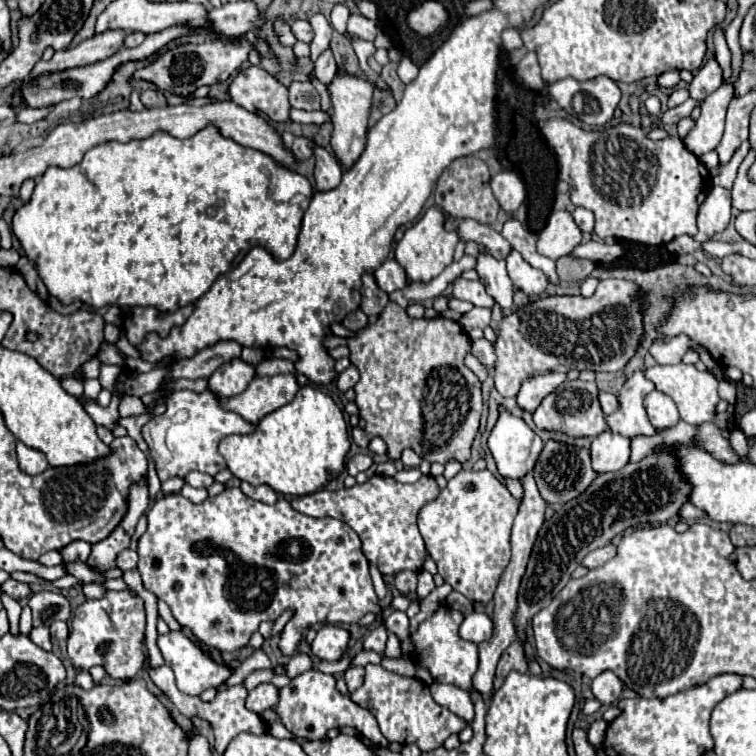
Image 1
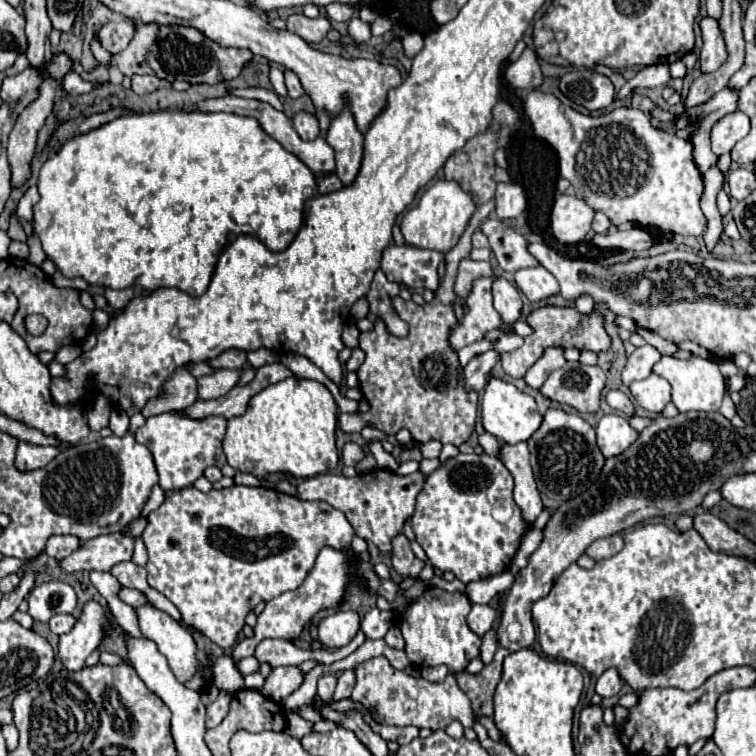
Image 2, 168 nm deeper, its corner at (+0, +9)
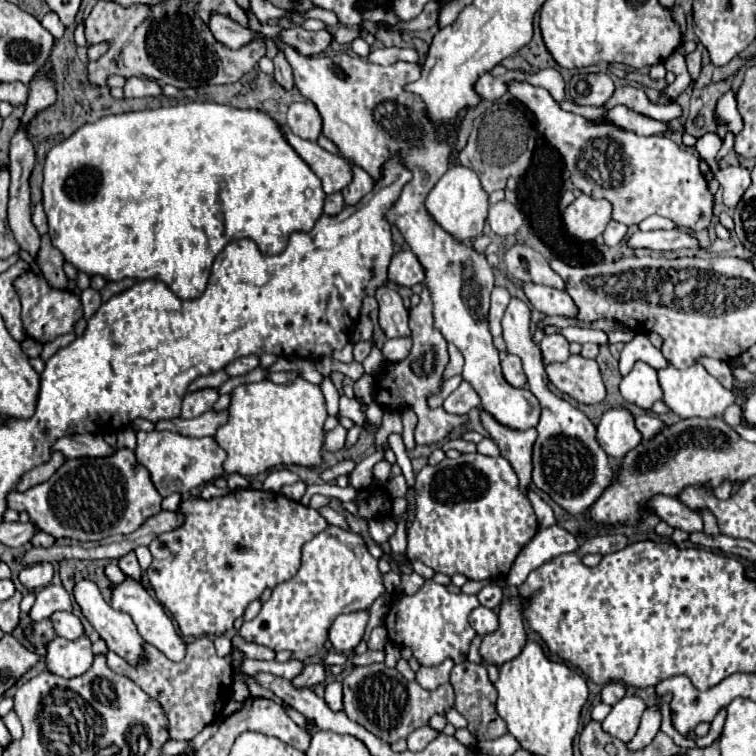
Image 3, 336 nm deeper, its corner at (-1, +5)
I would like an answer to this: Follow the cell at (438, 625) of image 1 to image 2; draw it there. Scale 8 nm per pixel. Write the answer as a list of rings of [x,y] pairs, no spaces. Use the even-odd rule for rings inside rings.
[[[426,588],[400,618],[400,630],[406,640],[406,654],[410,662],[418,668],[444,664],[452,674],[464,672],[466,664],[480,656],[480,638],[466,624],[470,608],[472,604],[464,592],[450,594],[440,588]]]

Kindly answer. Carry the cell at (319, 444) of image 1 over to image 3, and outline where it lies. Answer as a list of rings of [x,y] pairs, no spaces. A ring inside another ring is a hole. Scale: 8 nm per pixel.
[[[295,378],[293,382],[289,382],[289,384],[273,384],[271,380],[261,380],[261,382],[249,382],[249,384],[241,384],[241,386],[237,386],[233,392],[231,392],[231,404],[229,404],[229,408],[227,408],[227,412],[229,412],[229,418],[227,418],[227,422],[225,424],[221,424],[219,428],[217,428],[217,434],[215,434],[215,440],[217,440],[217,444],[227,452],[227,460],[225,460],[225,464],[223,464],[223,468],[225,468],[225,472],[227,474],[233,474],[233,472],[237,472],[237,474],[241,474],[241,476],[259,476],[259,474],[265,474],[269,468],[273,468],[273,466],[279,466],[279,464],[299,464],[299,466],[317,466],[319,462],[321,462],[321,446],[323,446],[323,438],[325,438],[325,434],[323,434],[323,422],[327,420],[327,408],[325,408],[325,400],[323,400],[323,394],[321,394],[321,388],[317,386],[317,384],[311,384],[311,382],[307,382],[305,378]]]

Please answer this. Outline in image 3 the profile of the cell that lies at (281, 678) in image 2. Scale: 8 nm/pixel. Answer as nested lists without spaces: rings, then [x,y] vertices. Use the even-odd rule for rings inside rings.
[[[311,662],[303,668],[303,672],[297,678],[293,678],[293,684],[297,688],[305,688],[305,686],[313,688],[317,684],[323,684],[325,680],[327,680],[327,668],[321,662]]]

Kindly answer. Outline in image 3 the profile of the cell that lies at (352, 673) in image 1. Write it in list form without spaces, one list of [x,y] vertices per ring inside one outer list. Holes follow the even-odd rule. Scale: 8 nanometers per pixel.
[[[329,682],[325,686],[325,698],[327,706],[337,712],[337,710],[343,710],[343,694],[341,694],[341,682]]]

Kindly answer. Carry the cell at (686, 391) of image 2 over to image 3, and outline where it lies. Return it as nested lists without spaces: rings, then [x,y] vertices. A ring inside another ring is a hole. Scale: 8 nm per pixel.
[[[693,364],[687,370],[677,370],[673,366],[667,366],[657,372],[659,384],[663,388],[663,402],[671,412],[675,412],[679,418],[719,418],[723,416],[725,408],[735,402],[733,390],[725,388],[717,378],[713,378],[701,364]]]

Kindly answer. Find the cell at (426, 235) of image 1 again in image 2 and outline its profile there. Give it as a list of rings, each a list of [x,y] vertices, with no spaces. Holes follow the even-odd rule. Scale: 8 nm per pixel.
[[[438,180],[436,184],[432,184],[420,198],[418,206],[412,208],[402,224],[402,236],[406,240],[406,244],[416,246],[416,248],[426,248],[426,250],[438,250],[438,252],[448,252],[456,246],[458,238],[462,236],[472,212],[474,212],[476,204],[472,202],[472,196],[468,192],[464,192],[458,182],[448,182],[448,180]]]

